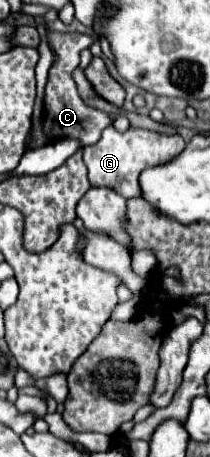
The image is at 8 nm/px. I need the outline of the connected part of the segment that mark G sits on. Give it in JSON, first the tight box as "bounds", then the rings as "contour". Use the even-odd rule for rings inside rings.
{"bounds":[82,125,186,200],"contour":[[[110,125],[103,130],[102,138],[96,144],[82,148],[82,156],[88,166],[88,180],[92,188],[112,188],[128,200],[128,198],[142,196],[140,184],[138,184],[138,176],[142,170],[168,164],[184,150],[184,146],[186,144],[180,134],[164,136],[156,131],[134,127],[120,133]]]}

